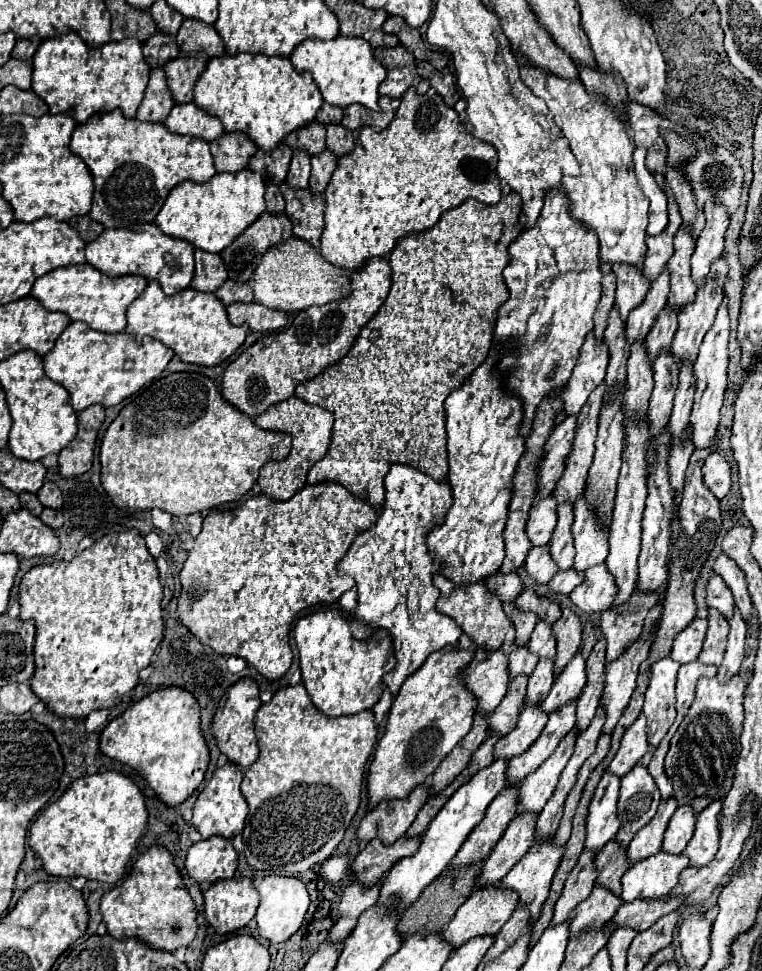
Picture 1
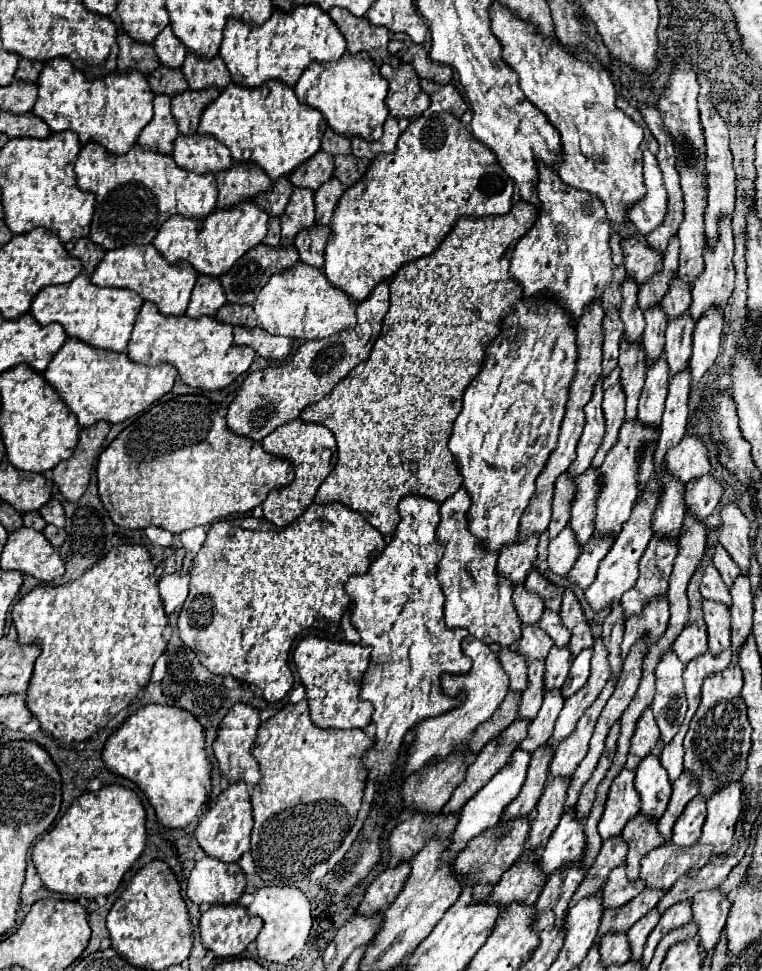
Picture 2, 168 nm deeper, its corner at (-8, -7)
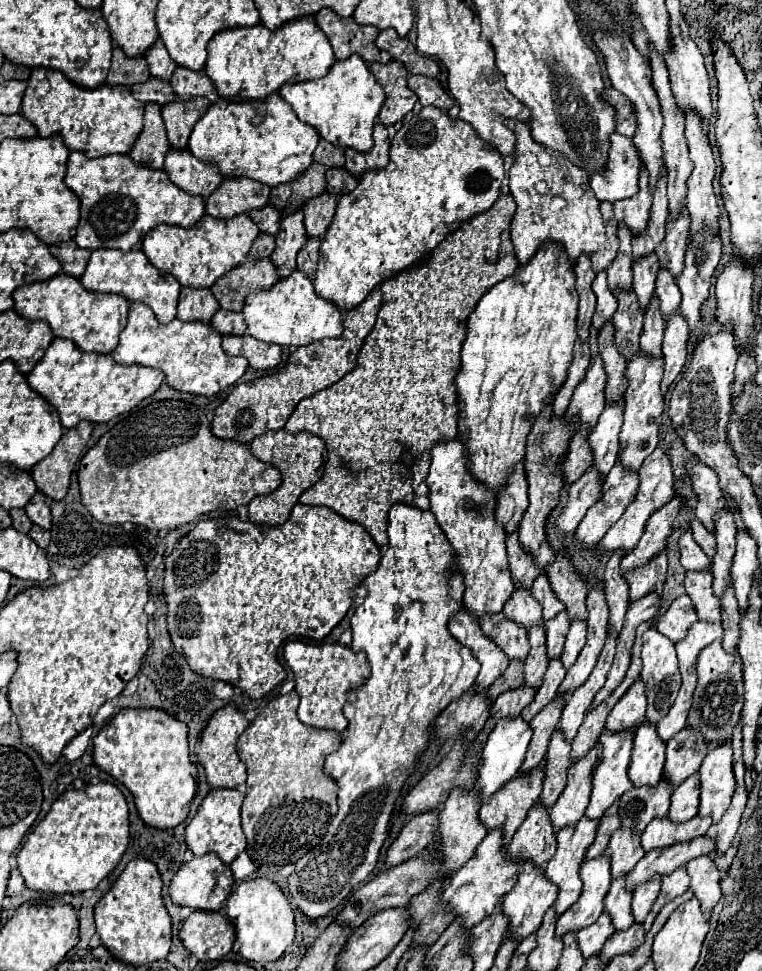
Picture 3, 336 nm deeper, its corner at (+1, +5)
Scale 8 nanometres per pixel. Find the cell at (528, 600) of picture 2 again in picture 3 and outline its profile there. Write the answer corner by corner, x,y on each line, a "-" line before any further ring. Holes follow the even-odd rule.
517,531
507,535
505,543
507,543
507,555
509,555
509,567
511,567
513,581
529,589
533,585
533,579
541,573
539,567
535,567
535,559
531,559
527,551
523,551
523,545
517,539

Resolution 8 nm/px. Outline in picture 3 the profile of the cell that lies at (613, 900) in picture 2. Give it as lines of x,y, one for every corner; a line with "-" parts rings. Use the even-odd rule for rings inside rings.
621,827
611,835
609,853
611,853
613,877
621,873
629,873
637,865
637,861
645,855
639,843
639,835
635,835
635,831
627,831
627,827

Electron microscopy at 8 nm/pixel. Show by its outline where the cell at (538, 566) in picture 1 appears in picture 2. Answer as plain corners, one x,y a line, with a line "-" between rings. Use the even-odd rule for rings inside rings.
566,527
564,531
560,531
560,535
556,539
550,541
548,545
548,569
554,573
554,575
560,575
564,577
576,563
580,555
580,549
578,549
578,541
574,537
574,533
570,531
570,527

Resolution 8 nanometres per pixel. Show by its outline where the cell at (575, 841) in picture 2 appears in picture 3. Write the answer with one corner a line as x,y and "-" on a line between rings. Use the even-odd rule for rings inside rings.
593,747
587,755
583,755
575,765
569,767
569,781
557,803
551,807
551,821
557,829
575,825
587,805
591,795
593,781
593,765
597,763
597,747

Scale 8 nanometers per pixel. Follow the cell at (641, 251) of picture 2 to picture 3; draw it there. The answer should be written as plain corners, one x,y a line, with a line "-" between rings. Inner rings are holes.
639,169
639,191
631,199
621,199
619,203
613,203
615,207
615,219
627,223
627,227
633,233
641,233
649,219
649,207
651,207
651,191
649,191
649,175
647,169

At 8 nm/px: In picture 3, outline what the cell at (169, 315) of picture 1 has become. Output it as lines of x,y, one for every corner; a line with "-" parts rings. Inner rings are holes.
131,303
127,325
121,331
119,345
111,355
121,365
145,365
161,369
169,387
181,393
205,397
211,397
221,389
233,385
237,379
243,377
247,369
247,359
225,355
225,351
221,349
221,335
213,331
211,325
195,321
183,323
179,319
163,325
143,303

